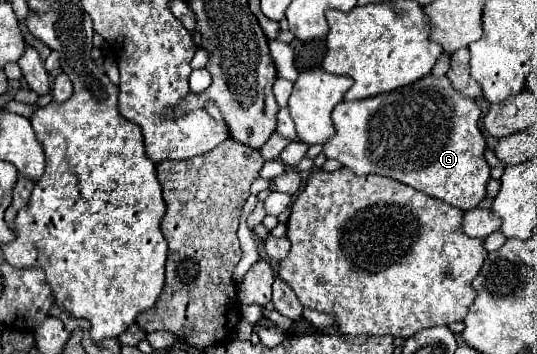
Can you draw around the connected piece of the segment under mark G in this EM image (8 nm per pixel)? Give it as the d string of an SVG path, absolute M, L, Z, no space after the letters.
M424 77L420 81L416 81L414 85L406 85L402 89L396 89L392 93L382 93L382 95L376 95L376 97L368 97L368 99L362 99L362 101L342 101L340 105L334 107L332 111L332 123L334 123L334 137L330 137L322 147L324 147L324 155L326 159L334 159L338 161L340 165L352 169L356 175L368 175L368 173L380 173L380 175L386 175L386 177L394 177L430 197L436 197L436 199L442 199L444 203L450 203L452 207L458 207L462 211L470 211L474 207L478 207L478 203L484 199L484 193L486 193L486 181L490 179L490 167L486 165L486 159L482 157L484 155L484 137L482 137L482 131L478 127L478 119L480 119L480 107L474 99L466 99L464 95L460 95L448 77Z

